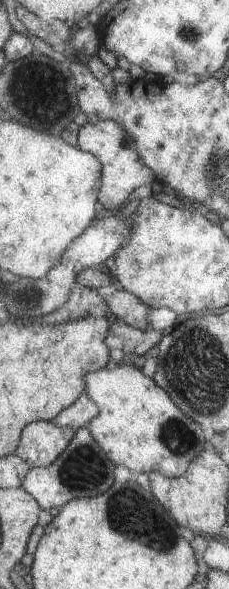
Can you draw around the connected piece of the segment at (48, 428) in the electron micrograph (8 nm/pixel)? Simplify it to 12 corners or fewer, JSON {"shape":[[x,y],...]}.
{"shape":[[54,420],[31,422],[16,454],[32,467],[49,467],[76,429]]}

